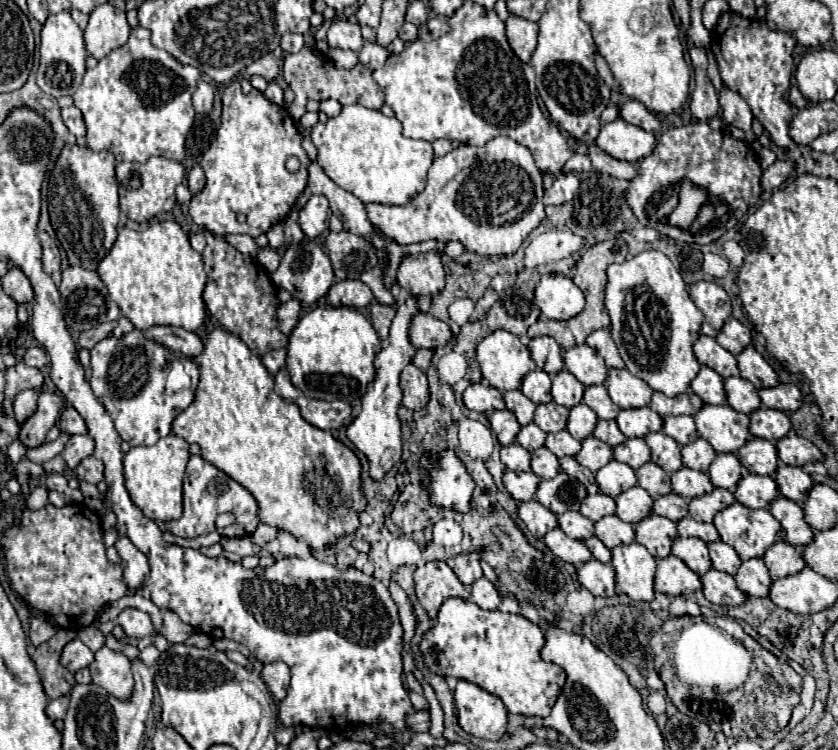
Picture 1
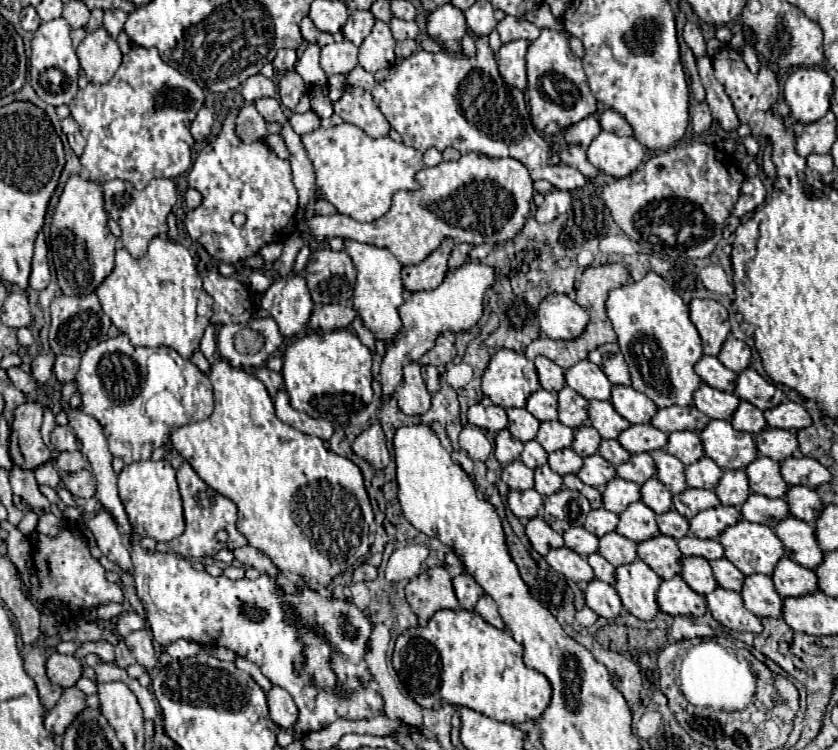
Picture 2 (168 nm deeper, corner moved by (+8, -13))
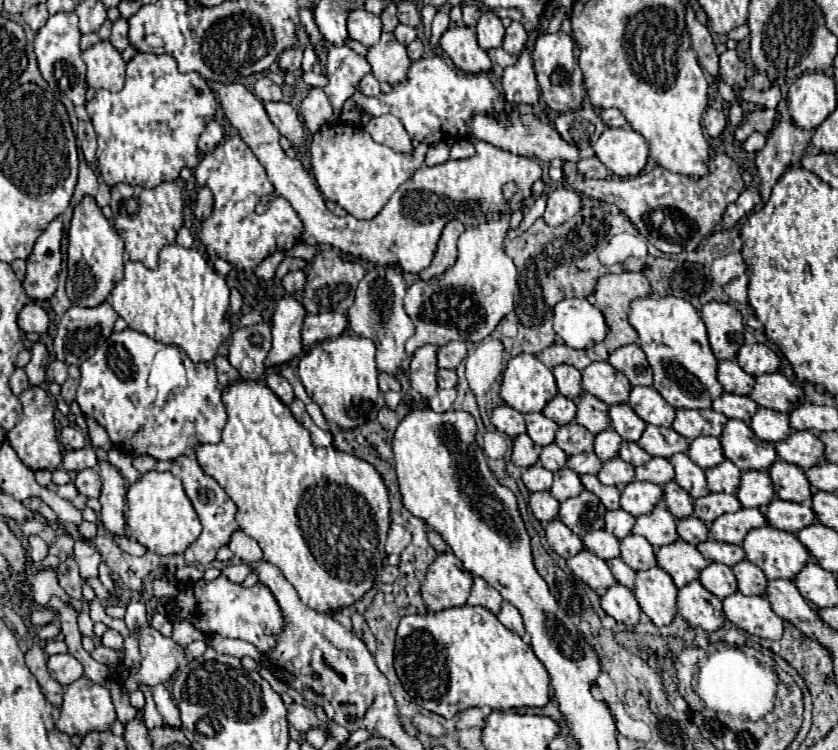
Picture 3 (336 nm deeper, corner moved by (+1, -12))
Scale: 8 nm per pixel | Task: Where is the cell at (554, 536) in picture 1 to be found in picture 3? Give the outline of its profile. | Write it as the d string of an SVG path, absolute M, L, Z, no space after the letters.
M581 550L579 554L571 556L567 560L567 566L577 578L581 578L591 588L609 588L611 584L615 584L615 578L605 560L597 558L589 550Z

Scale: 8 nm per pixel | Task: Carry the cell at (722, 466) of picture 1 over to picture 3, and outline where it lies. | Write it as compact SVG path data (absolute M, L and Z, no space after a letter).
M743 472L737 488L737 498L743 508L763 508L773 498L773 486L767 472Z

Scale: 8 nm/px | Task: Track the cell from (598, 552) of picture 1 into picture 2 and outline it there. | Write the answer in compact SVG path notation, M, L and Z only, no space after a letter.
M598 553L590 555L590 557L588 557L588 563L592 565L592 569L594 569L594 573L596 573L596 579L606 581L606 583L610 583L610 585L616 583L616 567L610 565L602 555L598 555Z

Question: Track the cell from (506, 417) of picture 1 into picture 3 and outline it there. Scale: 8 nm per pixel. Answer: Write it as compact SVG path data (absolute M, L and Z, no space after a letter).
M519 434L515 440L513 440L513 452L511 452L511 462L519 468L529 468L533 466L537 460L539 460L539 454L541 454L541 446L537 446L535 450L535 444L533 440L527 436L527 434Z

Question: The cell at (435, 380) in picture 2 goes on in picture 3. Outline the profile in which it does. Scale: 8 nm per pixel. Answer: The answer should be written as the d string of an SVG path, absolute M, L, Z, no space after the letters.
M439 370L439 376L437 376L437 382L439 382L439 388L455 388L457 386L457 374L455 370Z

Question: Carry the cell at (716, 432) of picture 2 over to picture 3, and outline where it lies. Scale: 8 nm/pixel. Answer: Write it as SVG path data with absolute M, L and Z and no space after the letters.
M729 420L719 436L723 456L739 470L767 470L775 460L775 446L759 440L741 420Z

